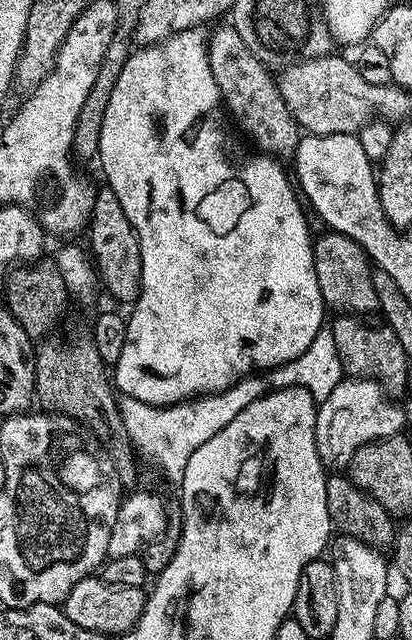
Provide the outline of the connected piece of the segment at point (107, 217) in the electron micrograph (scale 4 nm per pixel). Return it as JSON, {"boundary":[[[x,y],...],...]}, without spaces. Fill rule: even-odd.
{"boundary":[[[107,184],[95,191],[92,199],[90,215],[90,231],[92,230],[92,246],[90,254],[94,259],[95,272],[99,281],[120,302],[135,303],[140,294],[140,277],[142,276],[142,256],[140,241],[136,230],[126,220],[126,212],[122,212],[122,204],[118,204],[118,196]]]}

